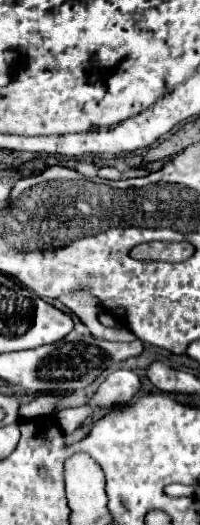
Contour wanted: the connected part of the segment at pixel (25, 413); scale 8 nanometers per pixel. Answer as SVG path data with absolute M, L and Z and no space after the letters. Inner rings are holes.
M38 396L34 400L30 400L28 404L24 404L20 408L20 418L22 420L34 420L34 418L40 418L40 416L52 416L54 414L54 406L56 406L56 396Z

